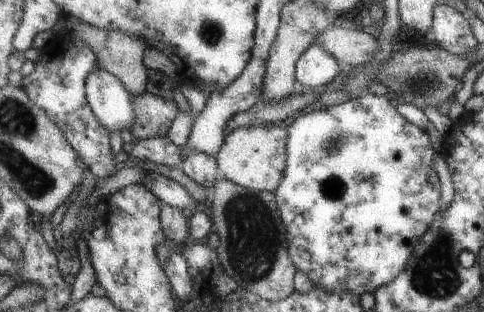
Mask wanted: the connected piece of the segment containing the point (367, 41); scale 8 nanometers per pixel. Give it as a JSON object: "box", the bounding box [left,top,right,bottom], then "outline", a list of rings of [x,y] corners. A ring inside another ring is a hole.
{"box":[314,24,379,67],"outline":[[[334,24],[318,34],[314,42],[331,51],[331,54],[334,54],[346,67],[355,67],[369,62],[379,50],[379,42],[373,34],[358,29],[349,30]]]}

